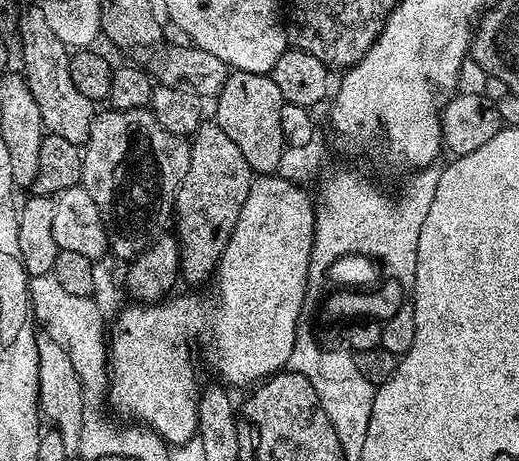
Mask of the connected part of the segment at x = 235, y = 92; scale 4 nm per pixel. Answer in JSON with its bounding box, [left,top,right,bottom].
[216,70,288,176]

